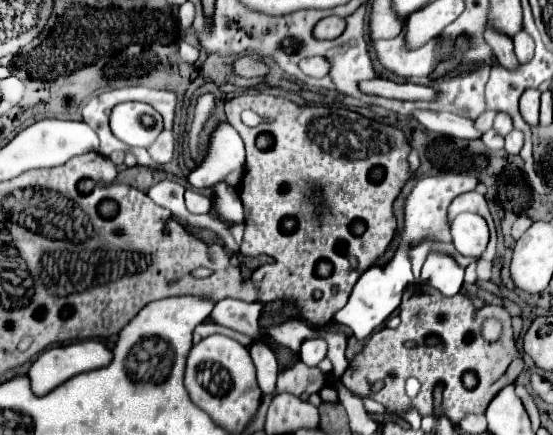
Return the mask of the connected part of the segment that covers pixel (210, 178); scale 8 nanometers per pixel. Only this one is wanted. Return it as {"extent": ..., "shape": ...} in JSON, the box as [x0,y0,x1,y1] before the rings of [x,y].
{"extent":[187,121,244,189],"shape":[[[220,121],[210,133],[204,161],[190,173],[187,181],[196,189],[209,188],[226,179],[228,173],[244,165],[244,141],[226,121]]]}

